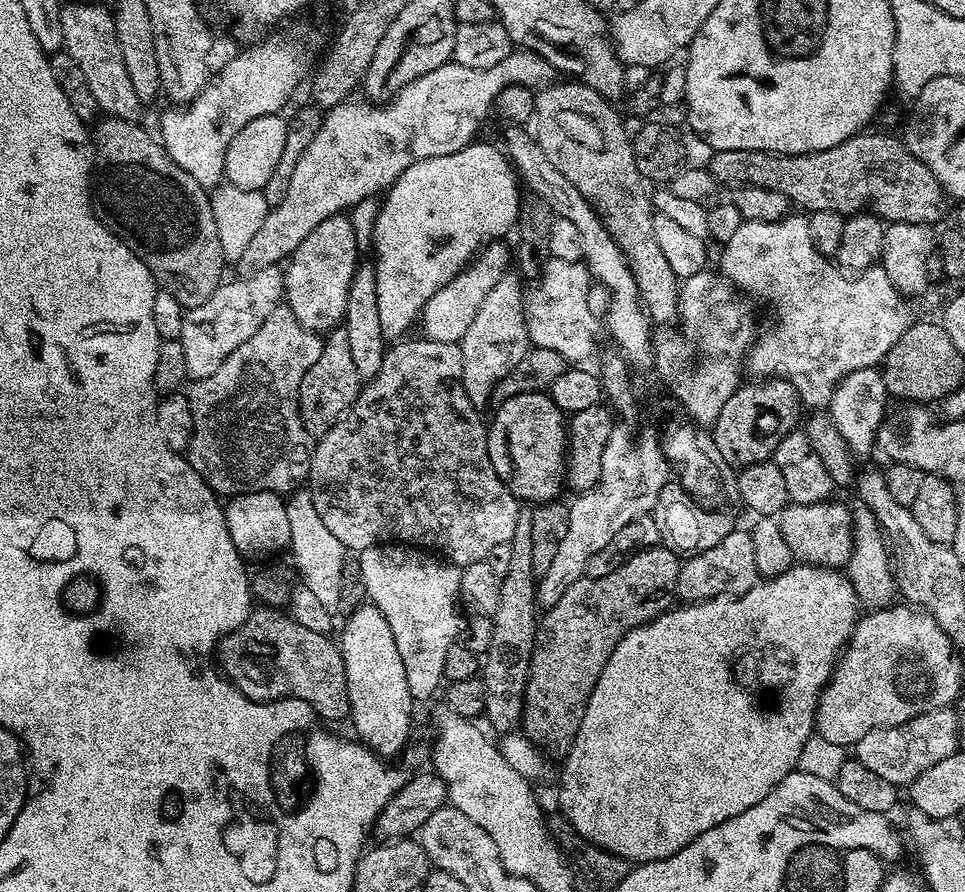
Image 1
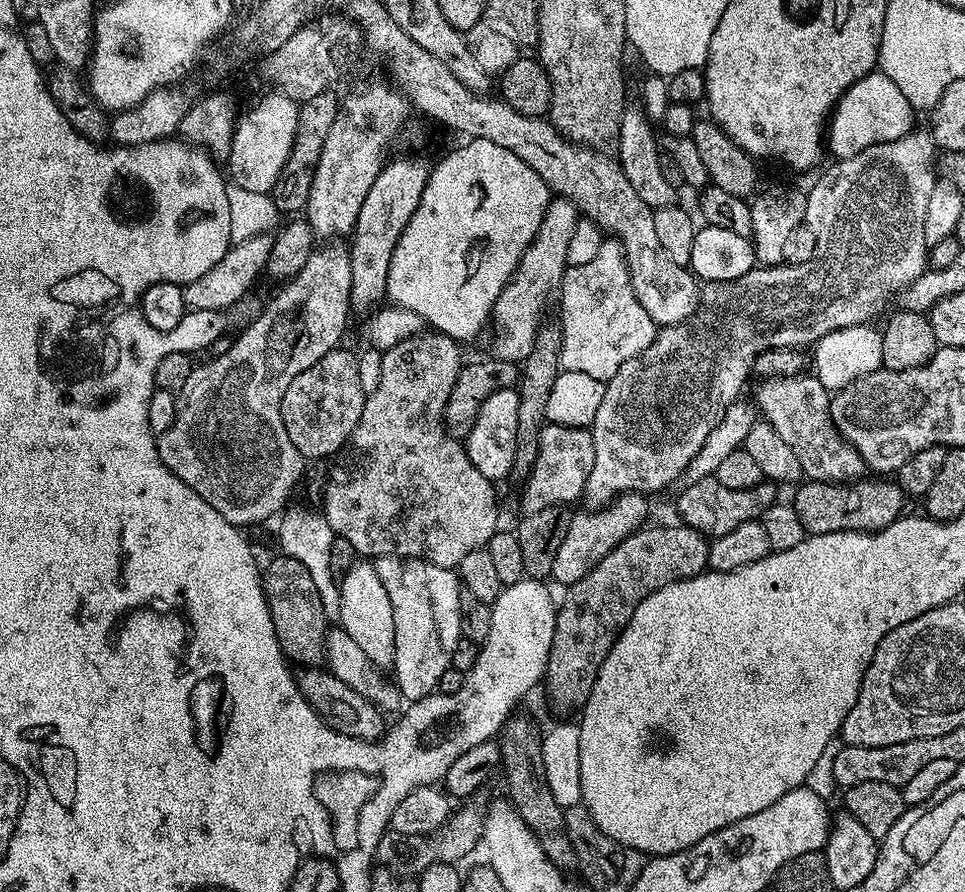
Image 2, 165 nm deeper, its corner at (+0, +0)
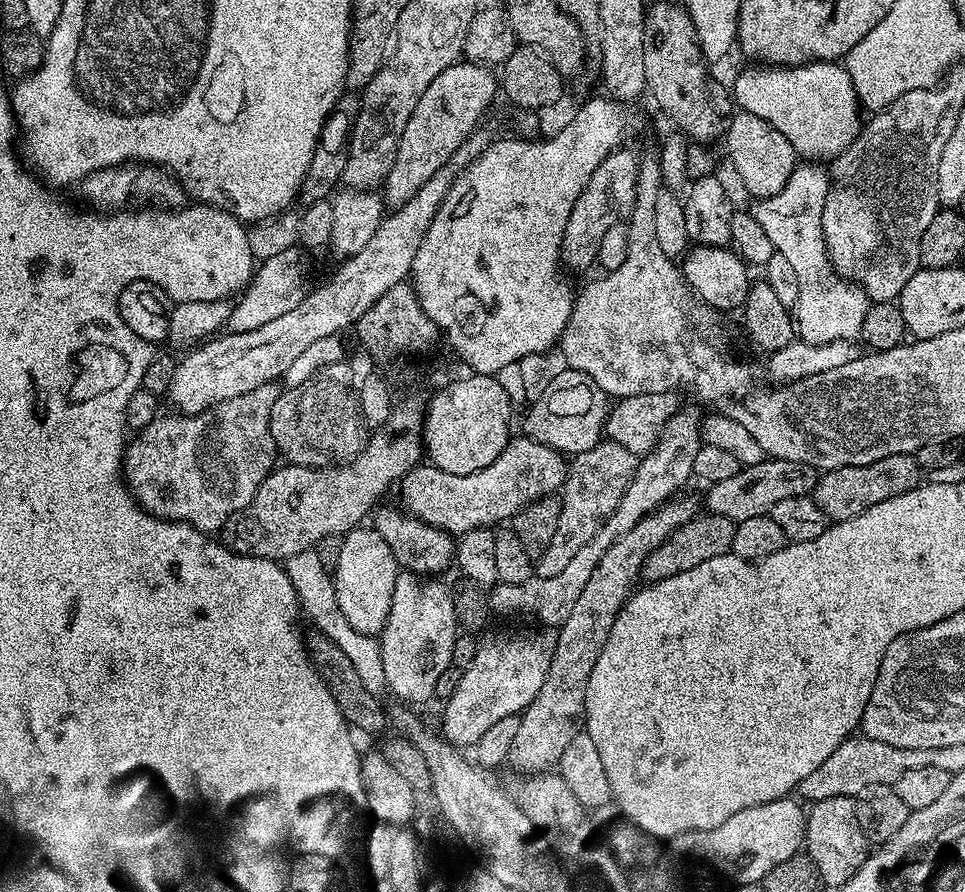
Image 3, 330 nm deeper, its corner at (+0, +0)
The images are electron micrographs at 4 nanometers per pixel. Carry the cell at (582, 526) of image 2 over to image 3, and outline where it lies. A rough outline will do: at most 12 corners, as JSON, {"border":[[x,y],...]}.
{"border":[[607,438],[571,457],[558,530],[535,561],[554,578],[608,519],[637,453]]}

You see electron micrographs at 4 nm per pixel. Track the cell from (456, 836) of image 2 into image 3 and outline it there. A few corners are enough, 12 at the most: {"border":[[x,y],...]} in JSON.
{"border":[[685,494],[602,554],[556,632],[507,767],[555,769],[586,686],[649,554],[698,515]]}

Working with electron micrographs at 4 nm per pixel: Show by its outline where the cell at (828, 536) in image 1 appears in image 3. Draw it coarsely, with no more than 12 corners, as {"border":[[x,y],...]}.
{"border":[[915,455],[827,469],[814,499],[839,522],[914,490]]}

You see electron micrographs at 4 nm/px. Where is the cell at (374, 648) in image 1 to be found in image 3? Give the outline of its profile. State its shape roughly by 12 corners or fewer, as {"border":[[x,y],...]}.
{"border":[[372,526],[342,537],[334,573],[346,622],[379,637],[398,565]]}

